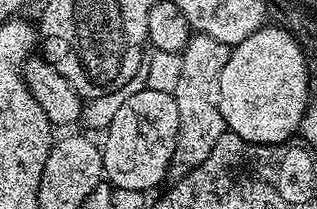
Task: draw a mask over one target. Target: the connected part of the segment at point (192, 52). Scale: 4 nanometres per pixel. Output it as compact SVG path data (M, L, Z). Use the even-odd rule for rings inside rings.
M196 32L184 51L179 53L182 72L174 93L178 106L178 138L172 160L168 163L168 176L173 181L181 180L187 172L202 166L202 162L210 158L214 142L224 136L226 125L220 113L220 79L222 70L226 70L229 51L229 45L218 42L218 38Z

